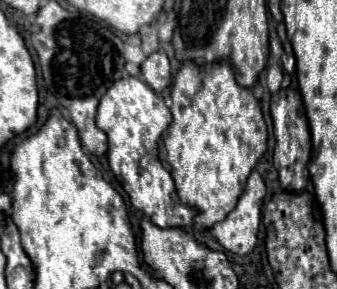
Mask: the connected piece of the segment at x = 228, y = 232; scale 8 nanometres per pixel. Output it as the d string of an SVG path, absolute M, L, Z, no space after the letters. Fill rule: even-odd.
M257 171L247 179L247 187L237 207L227 215L225 221L211 227L217 241L235 255L247 255L257 243L257 231L261 223L263 199L267 187Z

